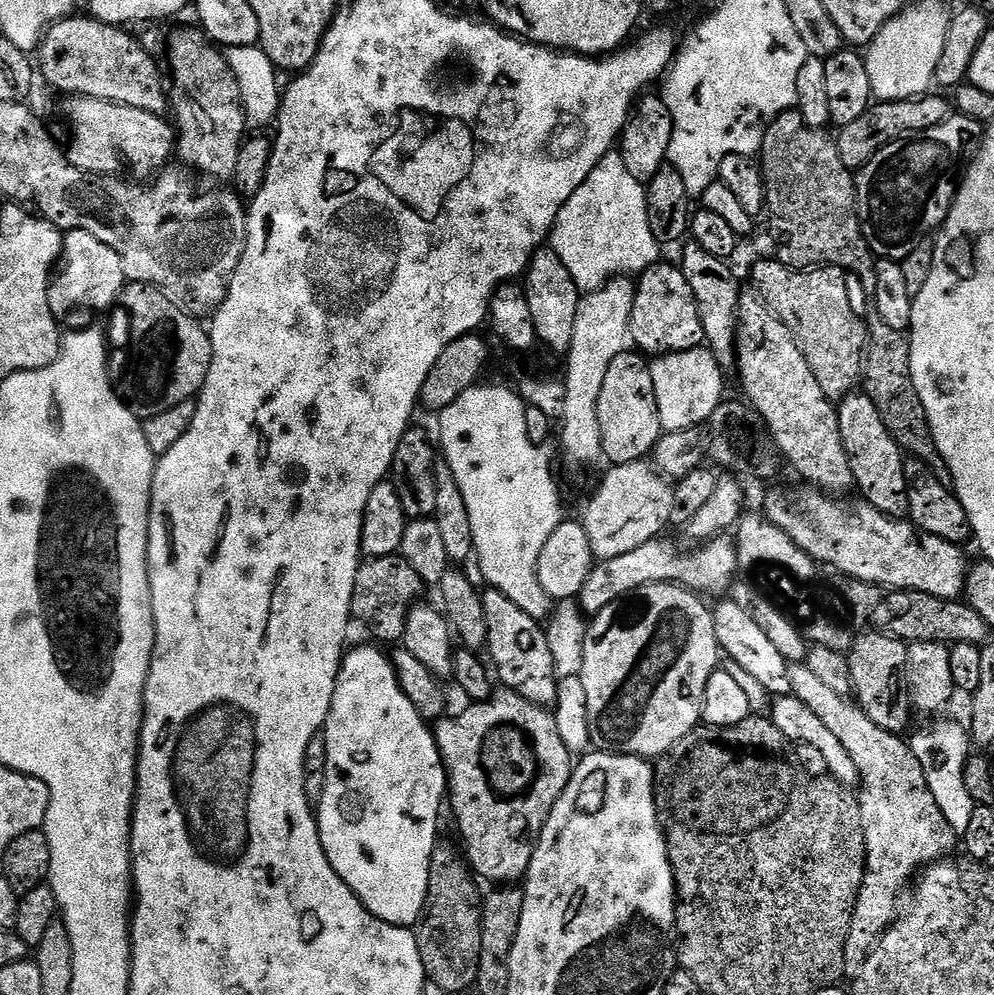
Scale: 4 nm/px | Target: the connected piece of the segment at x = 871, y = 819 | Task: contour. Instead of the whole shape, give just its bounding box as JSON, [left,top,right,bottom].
[790,662,958,978]

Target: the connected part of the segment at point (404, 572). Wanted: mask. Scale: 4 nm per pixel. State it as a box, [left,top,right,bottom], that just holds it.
[353,554,426,641]

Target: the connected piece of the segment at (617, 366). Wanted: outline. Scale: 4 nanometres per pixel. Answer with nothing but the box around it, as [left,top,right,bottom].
[598,351,662,465]

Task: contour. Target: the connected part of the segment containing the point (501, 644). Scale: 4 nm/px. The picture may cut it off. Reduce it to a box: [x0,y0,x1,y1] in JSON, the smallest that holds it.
[483,590,559,706]

